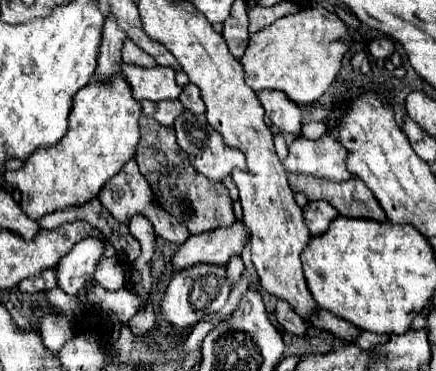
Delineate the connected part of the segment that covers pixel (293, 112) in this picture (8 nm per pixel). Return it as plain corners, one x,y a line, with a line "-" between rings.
258,92
258,100
262,102
266,116
280,128
280,132
292,134
294,138
302,134
302,112
292,100
286,100
282,92

